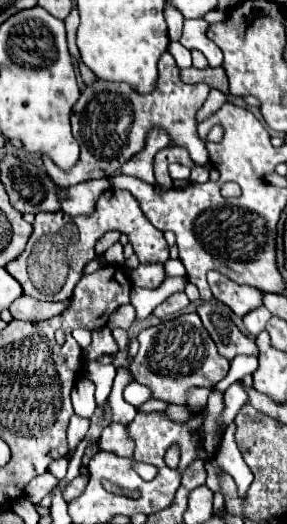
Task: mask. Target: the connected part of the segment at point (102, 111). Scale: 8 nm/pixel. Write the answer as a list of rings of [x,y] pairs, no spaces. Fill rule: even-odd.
[[[167,51],[159,59],[157,89],[149,95],[139,95],[125,83],[111,83],[99,79],[85,91],[81,91],[81,97],[71,113],[73,135],[81,145],[79,163],[71,171],[63,171],[55,167],[49,157],[43,157],[45,171],[57,187],[71,187],[89,179],[111,177],[121,169],[125,161],[141,153],[149,129],[165,129],[165,133],[169,133],[171,143],[191,149],[193,161],[197,165],[205,165],[209,161],[209,153],[205,149],[205,143],[197,137],[195,115],[205,103],[207,95],[209,95],[209,85],[205,83],[191,85],[181,81],[181,69]],[[127,121],[129,121],[129,133],[127,133]]]

